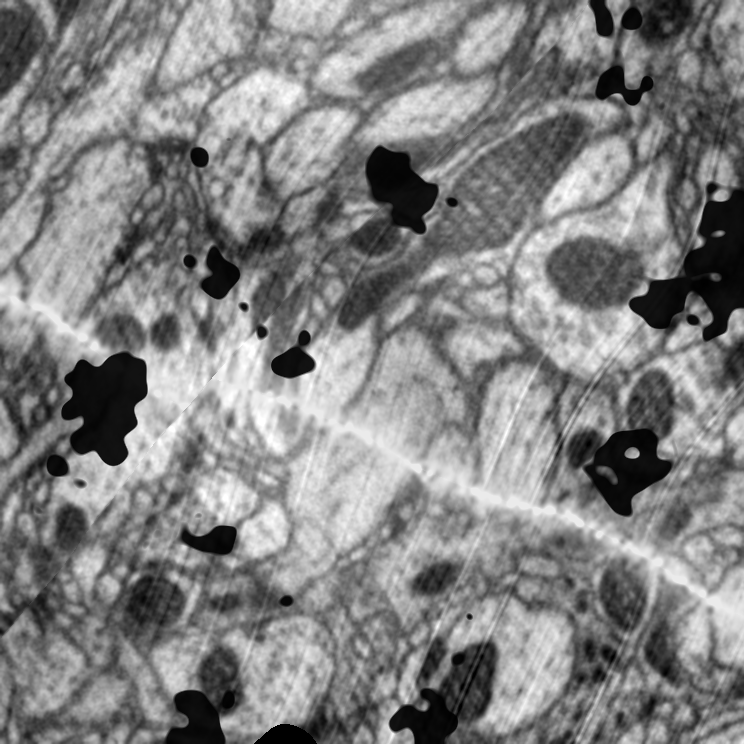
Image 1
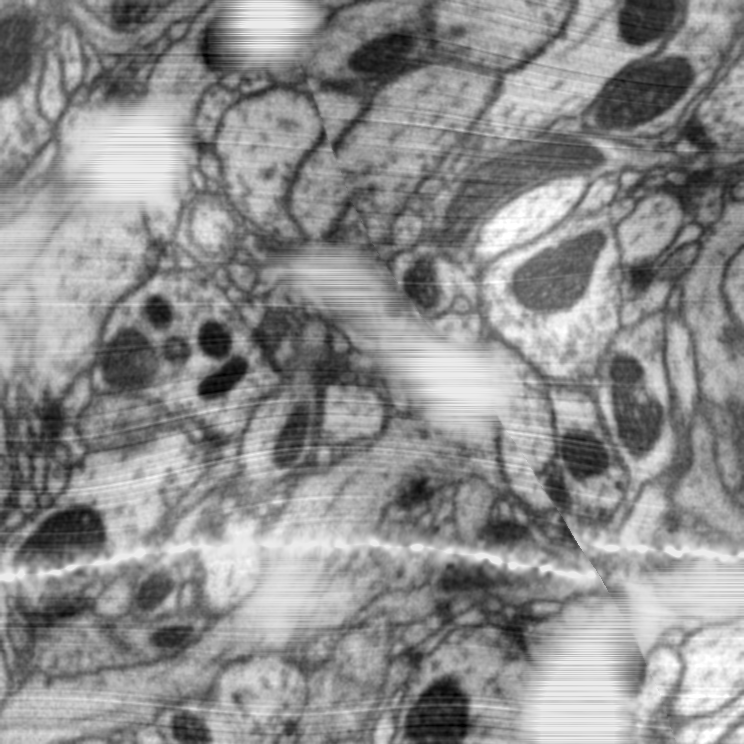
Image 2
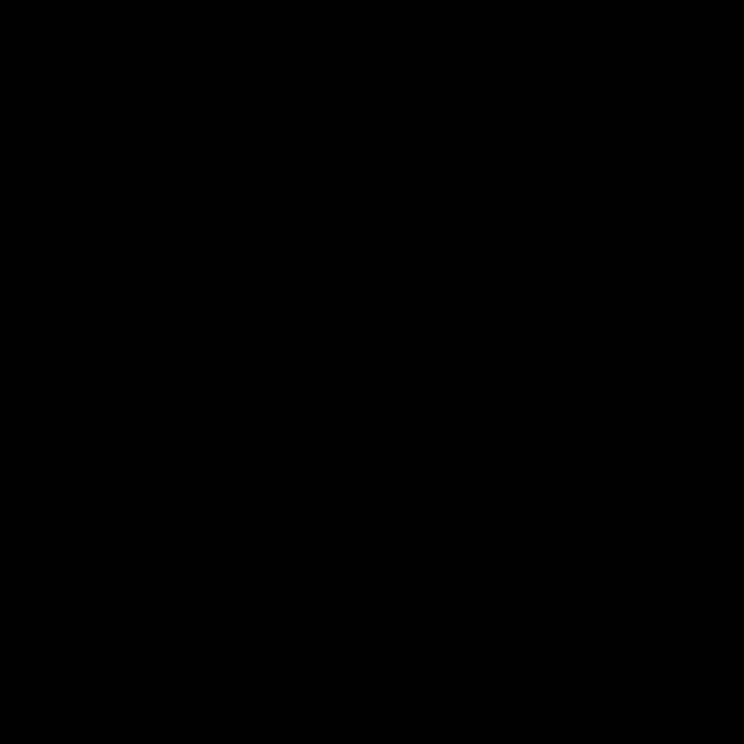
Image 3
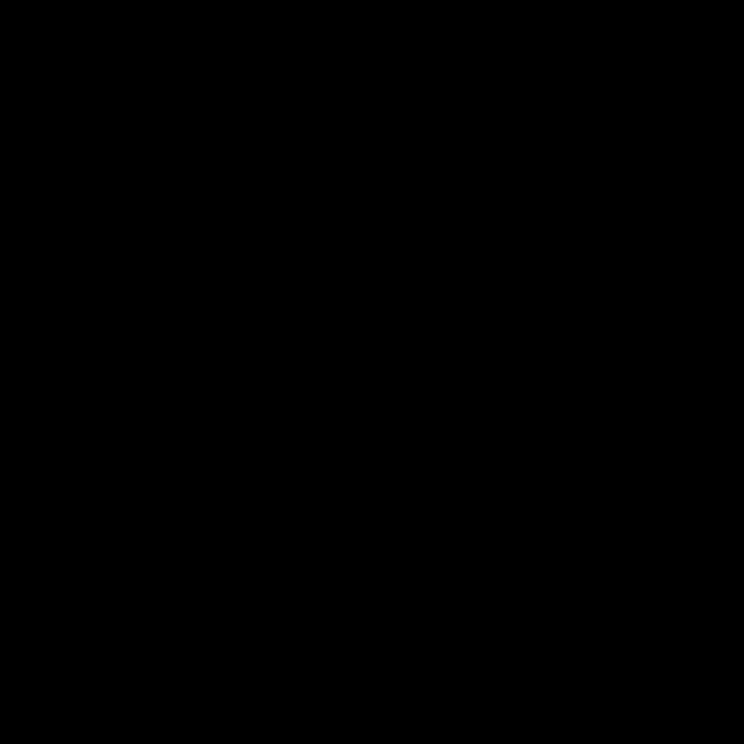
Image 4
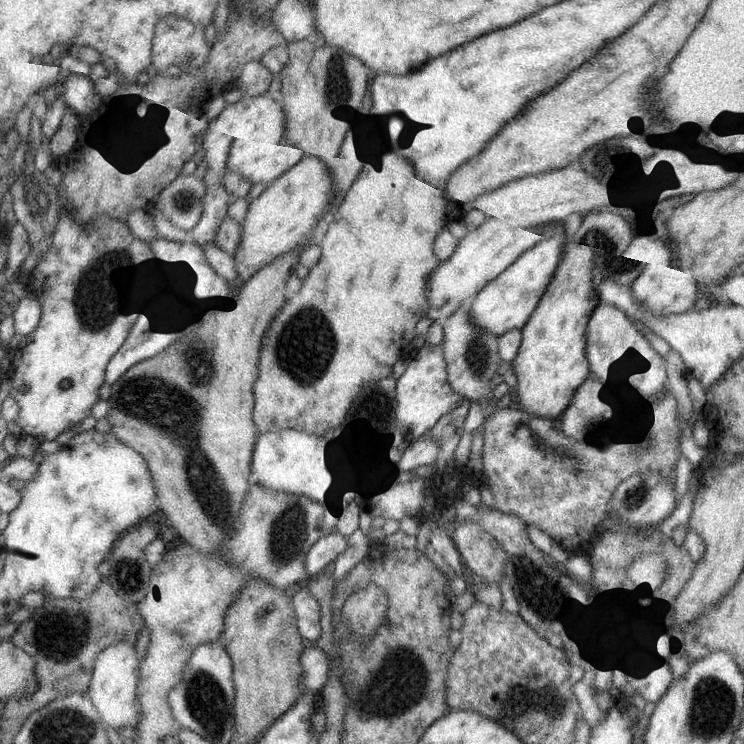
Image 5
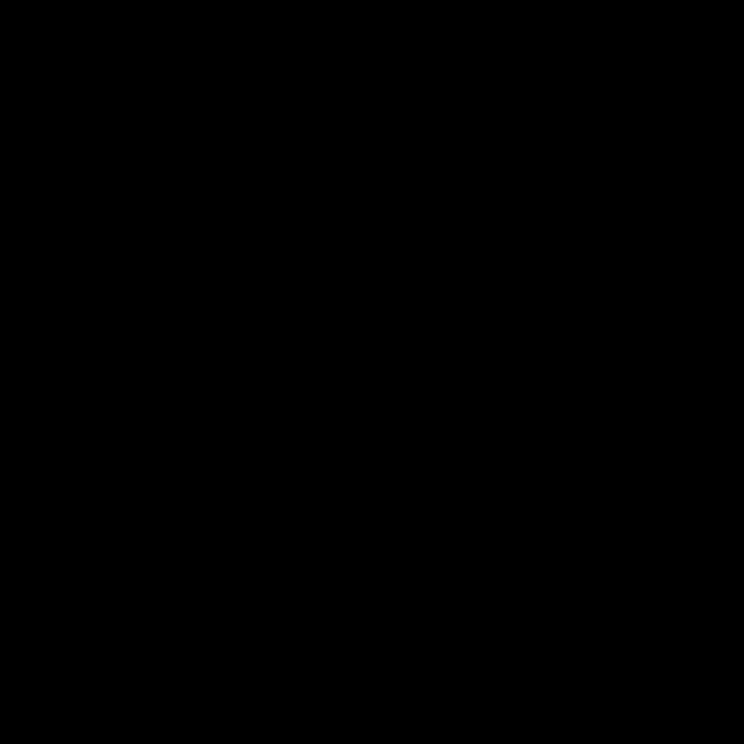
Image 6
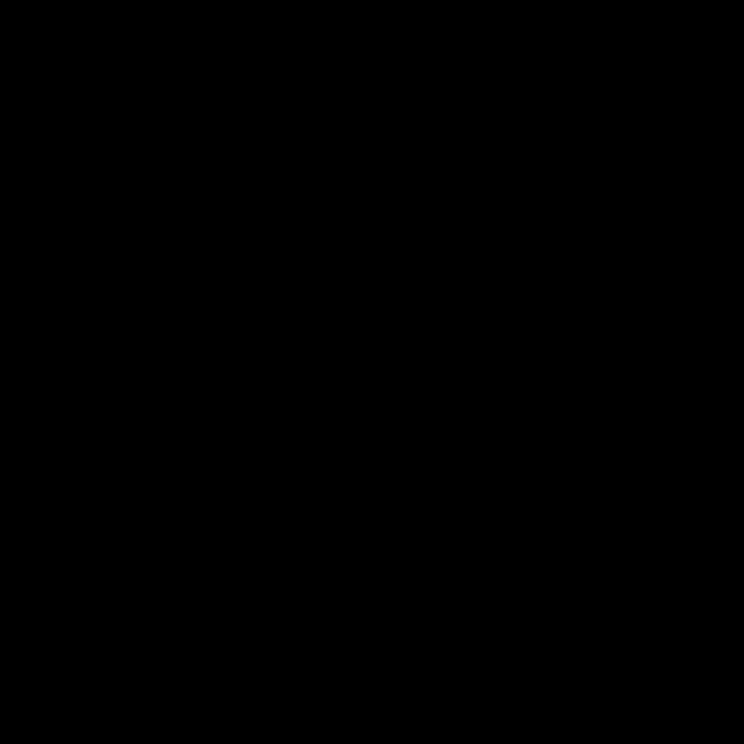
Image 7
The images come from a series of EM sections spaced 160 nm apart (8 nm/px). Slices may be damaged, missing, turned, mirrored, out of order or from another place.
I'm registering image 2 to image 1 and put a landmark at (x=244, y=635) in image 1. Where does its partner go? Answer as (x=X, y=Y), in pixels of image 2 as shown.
(x=211, y=669)

